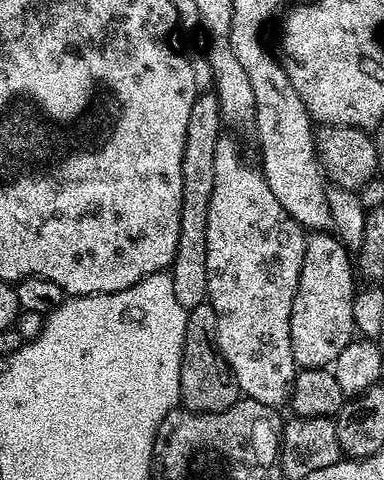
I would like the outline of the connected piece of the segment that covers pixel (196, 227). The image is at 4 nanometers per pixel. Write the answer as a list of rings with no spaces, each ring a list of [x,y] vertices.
[[[200,92],[193,103],[189,127],[185,131],[185,155],[181,159],[181,235],[177,235],[177,255],[169,270],[173,279],[173,295],[177,295],[177,303],[188,311],[207,301],[209,275],[205,271],[205,227],[209,217],[209,195],[213,195],[213,151],[224,129],[218,93]]]

